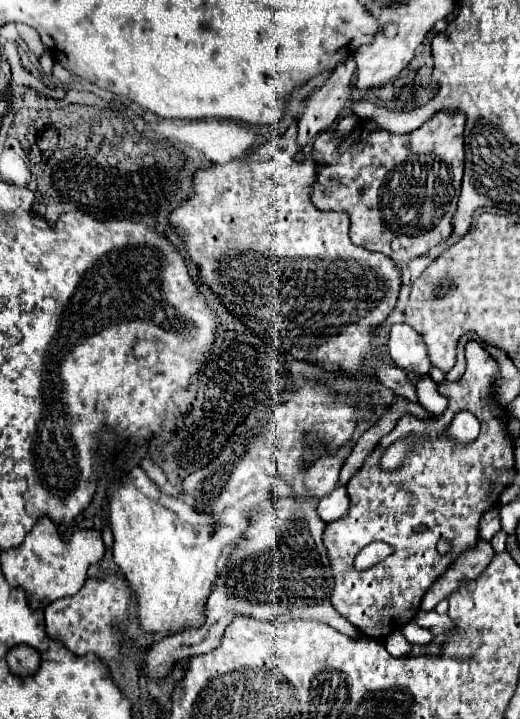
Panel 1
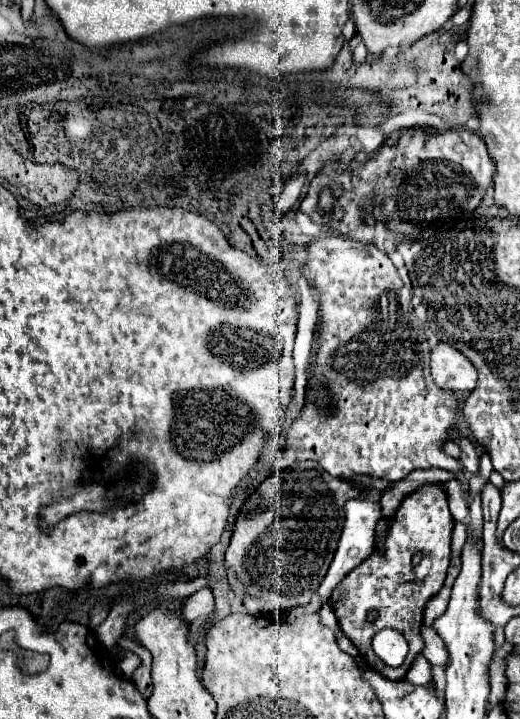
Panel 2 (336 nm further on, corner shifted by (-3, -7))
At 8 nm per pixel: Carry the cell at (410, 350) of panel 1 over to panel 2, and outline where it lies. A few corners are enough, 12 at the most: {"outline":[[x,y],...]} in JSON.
{"outline":[[447,343],[431,349],[441,389],[471,391],[473,363]]}

